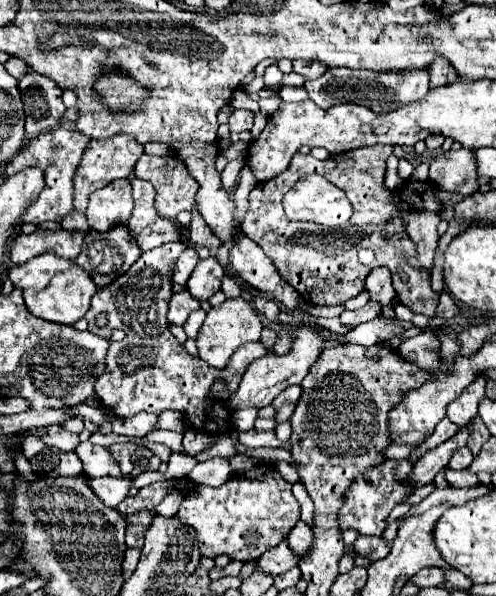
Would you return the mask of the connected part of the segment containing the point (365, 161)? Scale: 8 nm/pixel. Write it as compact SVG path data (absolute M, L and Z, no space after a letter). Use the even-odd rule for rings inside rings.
M388 145L352 149L348 153L330 155L324 161L318 161L312 155L296 153L292 165L284 173L280 173L272 181L258 183L250 191L250 209L242 221L242 229L252 241L256 241L266 251L266 255L276 265L278 273L300 293L304 301L314 305L342 305L344 301L360 295L364 291L366 275L374 267L382 265L392 271L394 289L404 305L408 305L414 313L424 313L426 317L436 315L440 293L432 289L428 271L408 265L406 259L418 255L418 249L416 243L410 239L402 217L406 215L406 211L440 213L442 203L436 195L438 185L432 181L404 181L400 189L390 191L384 185L386 159L390 153L392 147ZM306 173L324 175L336 187L344 189L348 201L354 207L354 213L346 225L330 229L324 225L290 221L284 215L282 209L284 193L296 183L296 175L306 175ZM392 195L398 195L402 201L400 203L392 201ZM402 207L406 211L402 211ZM364 247L376 253L372 265L362 265L358 261L358 251Z

